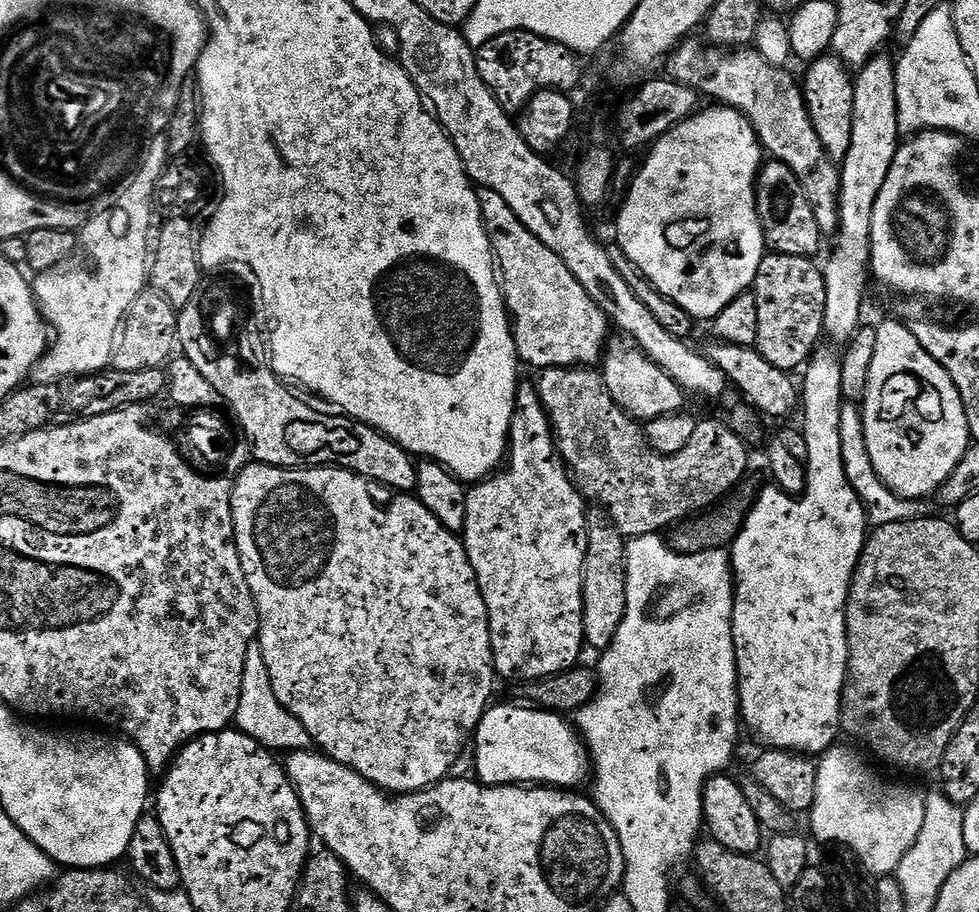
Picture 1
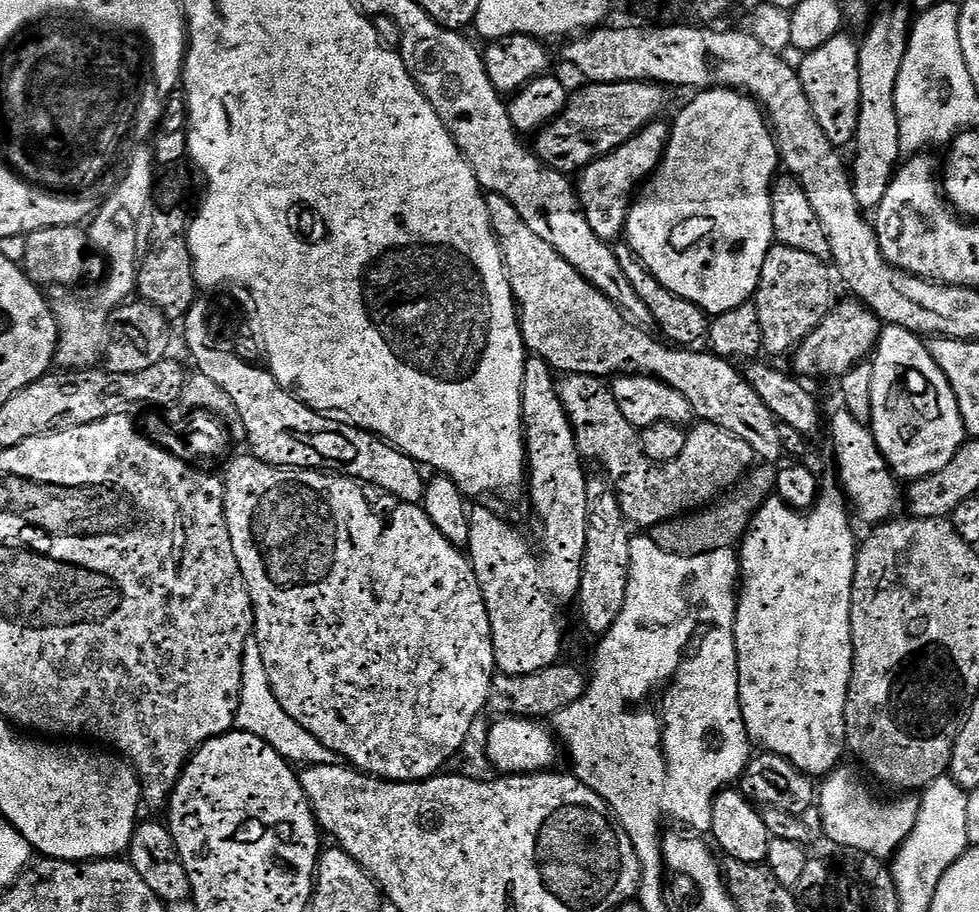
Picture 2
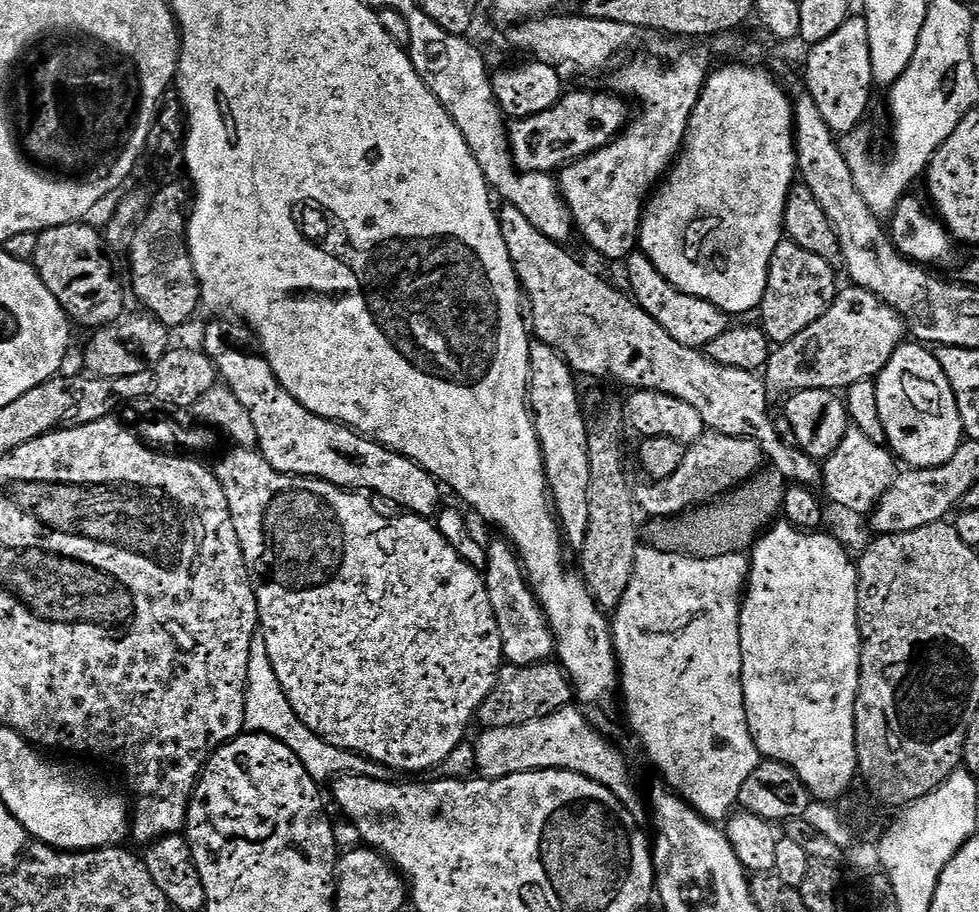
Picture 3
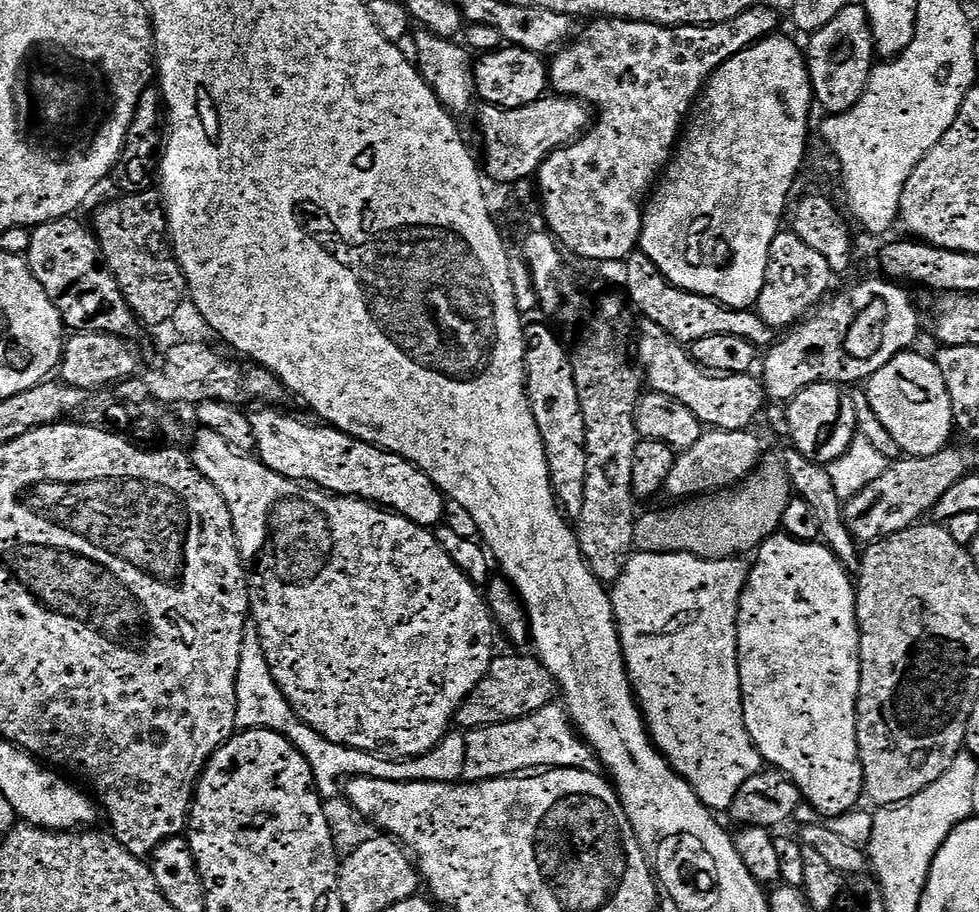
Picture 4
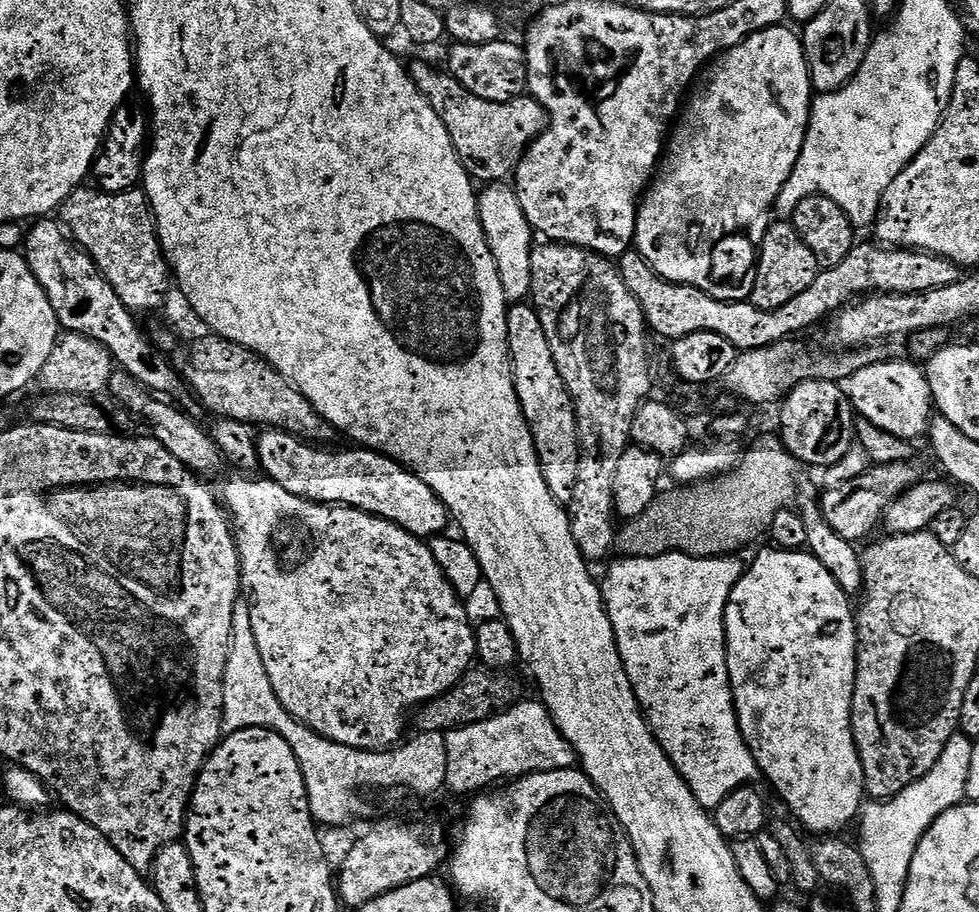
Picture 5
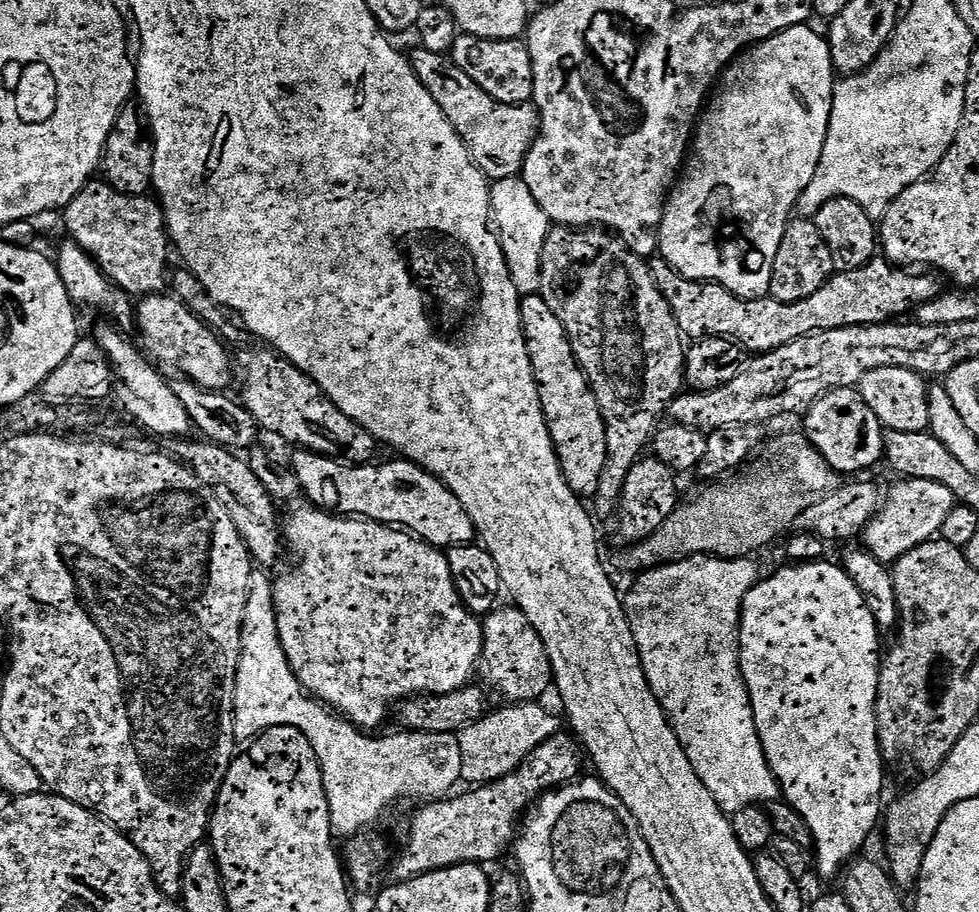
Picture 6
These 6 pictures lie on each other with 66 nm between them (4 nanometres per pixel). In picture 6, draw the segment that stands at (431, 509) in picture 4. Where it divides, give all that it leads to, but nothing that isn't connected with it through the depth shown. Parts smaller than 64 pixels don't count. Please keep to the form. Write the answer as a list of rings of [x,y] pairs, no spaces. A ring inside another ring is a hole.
[[[296,450],[291,453],[290,467],[300,481],[303,495],[313,505],[323,505],[333,513],[349,518],[377,520],[380,524],[399,526],[413,536],[447,550],[453,546],[468,546],[477,539],[466,510],[440,480],[418,465],[403,458],[392,458],[389,464],[369,462],[349,466],[329,456]]]

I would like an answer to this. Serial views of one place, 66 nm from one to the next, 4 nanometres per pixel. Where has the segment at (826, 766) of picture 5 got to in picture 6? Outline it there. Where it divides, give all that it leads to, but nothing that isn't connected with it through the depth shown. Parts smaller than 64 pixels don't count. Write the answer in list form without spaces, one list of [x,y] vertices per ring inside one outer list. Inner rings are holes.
[[[800,562],[795,566],[788,566],[792,568],[780,568],[773,576],[757,579],[752,588],[744,595],[744,600],[740,604],[740,620],[738,623],[738,653],[740,655],[740,676],[744,679],[744,685],[748,691],[748,697],[752,703],[752,713],[754,714],[754,722],[756,723],[756,733],[762,744],[764,757],[770,766],[770,770],[774,774],[774,778],[780,784],[780,790],[783,799],[792,807],[806,822],[809,827],[810,834],[813,836],[814,847],[814,868],[821,872],[824,876],[836,876],[843,870],[844,866],[857,859],[860,847],[868,840],[868,835],[872,831],[877,831],[878,825],[882,820],[882,804],[880,808],[880,791],[884,788],[884,768],[886,769],[886,761],[880,750],[880,736],[876,732],[876,695],[878,694],[878,686],[880,685],[880,665],[882,663],[882,648],[880,652],[880,636],[882,636],[881,629],[876,627],[876,619],[874,614],[870,614],[870,610],[866,606],[866,602],[862,598],[862,594],[858,590],[858,586],[854,586],[854,582],[844,571],[839,563],[824,564],[825,562]]]

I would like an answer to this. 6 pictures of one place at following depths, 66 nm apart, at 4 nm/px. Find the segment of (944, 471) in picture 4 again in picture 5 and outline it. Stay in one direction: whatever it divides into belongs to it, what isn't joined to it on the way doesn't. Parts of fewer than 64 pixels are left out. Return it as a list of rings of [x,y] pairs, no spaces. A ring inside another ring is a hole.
[[[904,461],[872,466],[856,480],[841,484],[838,488],[829,487],[822,496],[824,516],[828,524],[846,540],[860,542],[866,539],[879,524],[881,527],[891,505],[904,492],[921,483],[922,476],[914,465],[915,463]]]

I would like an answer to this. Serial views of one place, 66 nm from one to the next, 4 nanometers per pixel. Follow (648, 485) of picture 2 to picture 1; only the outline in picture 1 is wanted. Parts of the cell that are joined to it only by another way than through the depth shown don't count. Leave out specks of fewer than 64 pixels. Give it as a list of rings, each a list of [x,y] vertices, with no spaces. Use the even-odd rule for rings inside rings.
[[[588,366],[545,368],[539,376],[540,397],[548,412],[548,421],[552,423],[560,454],[576,487],[589,501],[602,505],[625,538],[663,533],[719,504],[745,479],[750,448],[727,423],[701,419],[694,430],[694,438],[690,438],[686,447],[673,456],[663,456],[652,449],[647,431],[638,426],[637,421],[618,406],[618,402],[614,402],[599,371]]]

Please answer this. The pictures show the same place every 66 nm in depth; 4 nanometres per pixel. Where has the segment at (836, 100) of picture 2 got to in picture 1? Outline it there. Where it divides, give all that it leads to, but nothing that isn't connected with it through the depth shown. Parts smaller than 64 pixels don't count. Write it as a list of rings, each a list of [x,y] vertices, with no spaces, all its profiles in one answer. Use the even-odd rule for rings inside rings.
[[[835,54],[819,56],[807,65],[808,73],[802,76],[804,101],[808,103],[808,113],[818,130],[818,138],[827,150],[831,160],[842,162],[850,148],[852,123],[854,122],[854,76],[849,65]]]

